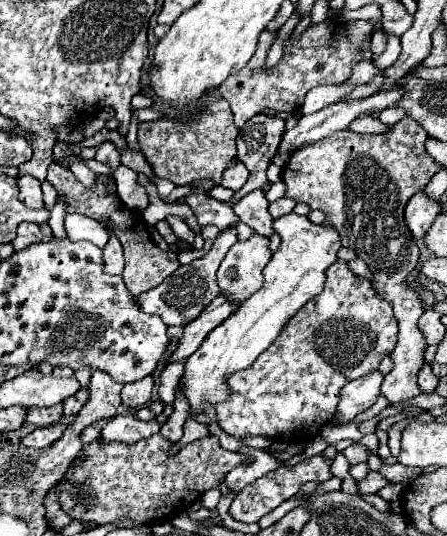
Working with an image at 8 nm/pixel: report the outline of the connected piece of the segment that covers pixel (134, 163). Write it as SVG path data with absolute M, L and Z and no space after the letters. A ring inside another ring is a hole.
M129 145L121 151L121 165L133 169L135 173L143 173L143 175L149 175L149 181L155 183L155 175L151 171L151 165L145 161L143 153L135 153Z

